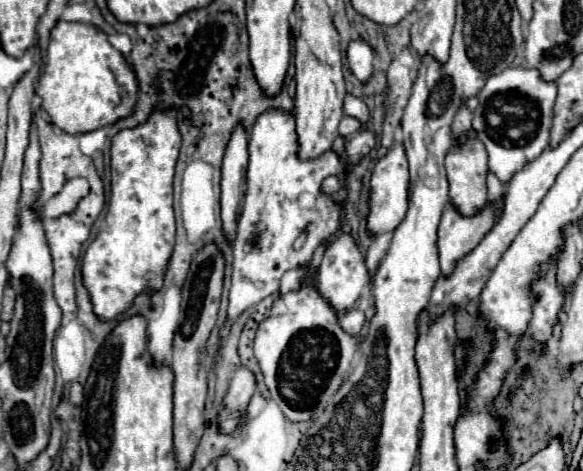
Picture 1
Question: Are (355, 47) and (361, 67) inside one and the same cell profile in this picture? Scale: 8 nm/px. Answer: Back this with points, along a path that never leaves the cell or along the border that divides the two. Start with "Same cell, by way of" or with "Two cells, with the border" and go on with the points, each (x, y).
Same cell, by way of (362, 66)

